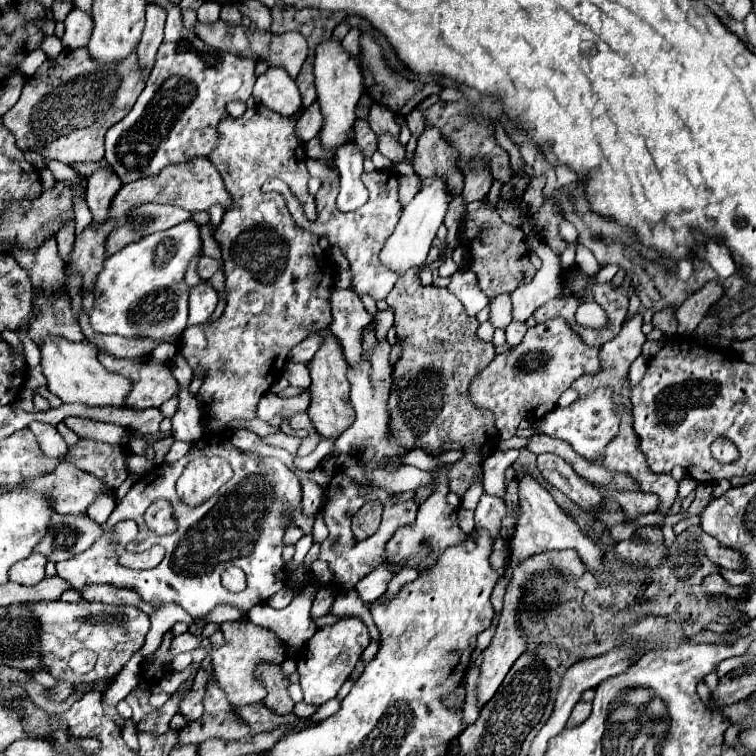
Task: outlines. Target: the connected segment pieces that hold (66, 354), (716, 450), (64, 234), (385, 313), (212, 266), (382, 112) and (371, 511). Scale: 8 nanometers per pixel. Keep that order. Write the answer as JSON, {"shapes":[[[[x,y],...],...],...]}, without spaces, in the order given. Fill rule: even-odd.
{"shapes":[[[[45,336],[41,342],[41,368],[47,378],[47,388],[63,402],[123,408],[127,390],[131,390],[131,384],[123,376],[111,374],[101,366],[97,346],[91,342],[69,342],[61,336]]],[[[719,438],[719,440],[711,446],[711,452],[713,452],[713,456],[715,456],[719,462],[723,462],[723,464],[733,462],[733,460],[737,458],[735,446],[731,446],[731,442],[725,442],[725,438]]],[[[69,220],[69,222],[59,230],[59,240],[57,240],[57,244],[59,244],[59,256],[61,256],[63,260],[67,260],[67,258],[69,258],[67,254],[71,254],[73,244],[75,244],[73,228],[75,228],[75,222],[71,222],[71,220]]],[[[387,308],[387,310],[381,310],[375,314],[375,320],[377,320],[377,338],[383,338],[387,336],[389,328],[393,326],[395,322],[395,314],[393,314],[393,308]]],[[[201,256],[199,264],[197,264],[197,276],[201,280],[209,280],[217,270],[219,270],[219,262],[217,260],[213,260],[209,256]]],[[[377,102],[371,106],[371,114],[369,114],[369,122],[371,122],[371,128],[381,134],[381,132],[389,132],[393,136],[399,134],[399,126],[395,122],[395,114],[383,106],[379,106]]],[[[367,502],[355,516],[353,516],[353,532],[357,540],[369,538],[377,532],[379,522],[381,522],[381,512],[383,506],[379,506],[379,502]]]]}

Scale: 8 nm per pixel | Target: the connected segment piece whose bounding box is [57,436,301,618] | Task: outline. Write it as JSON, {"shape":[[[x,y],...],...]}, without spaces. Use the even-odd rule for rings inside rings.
{"shape":[[[209,436],[197,442],[185,458],[177,460],[175,464],[163,464],[149,474],[143,474],[131,486],[127,496],[115,506],[107,522],[101,524],[101,538],[97,538],[95,544],[83,554],[57,562],[57,576],[71,582],[75,588],[99,582],[129,588],[151,606],[177,602],[193,618],[209,614],[217,604],[233,604],[241,610],[249,610],[257,604],[265,604],[285,586],[287,566],[281,558],[281,538],[285,532],[281,506],[285,502],[291,506],[299,506],[301,502],[301,484],[287,466],[275,466],[275,458],[255,460],[241,454],[241,450],[235,448],[225,436]],[[201,455],[225,458],[233,466],[233,478],[223,484],[207,502],[203,502],[203,506],[181,506],[181,500],[175,492],[175,482],[191,458]],[[155,498],[167,498],[173,504],[179,528],[175,534],[161,538],[161,546],[167,550],[167,554],[159,566],[151,570],[127,570],[117,564],[113,554],[113,526],[119,520],[131,518],[147,532],[147,526],[143,526],[143,512]],[[229,566],[239,566],[245,572],[247,588],[243,592],[225,592],[221,586],[221,572]]]}

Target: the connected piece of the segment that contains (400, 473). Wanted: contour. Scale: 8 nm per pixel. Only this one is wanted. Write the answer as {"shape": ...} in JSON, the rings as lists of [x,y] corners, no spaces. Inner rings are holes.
{"shape":[[[400,465],[398,469],[376,469],[365,472],[369,480],[380,488],[387,488],[393,492],[405,492],[415,490],[420,486],[426,486],[433,481],[432,473],[420,470],[411,465]]]}

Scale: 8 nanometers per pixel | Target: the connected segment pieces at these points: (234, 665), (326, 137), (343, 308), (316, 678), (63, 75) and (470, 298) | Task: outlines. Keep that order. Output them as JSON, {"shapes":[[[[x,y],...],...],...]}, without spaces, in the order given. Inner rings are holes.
{"shapes":[[[[249,620],[241,622],[223,622],[221,632],[225,636],[225,644],[211,652],[211,664],[217,682],[225,690],[227,698],[235,706],[246,705],[263,700],[267,692],[261,680],[255,676],[255,668],[261,662],[271,662],[271,664],[281,664],[287,658],[287,646],[267,628],[255,626]]],[[[329,38],[321,42],[315,50],[315,86],[319,94],[319,104],[325,116],[323,130],[319,132],[319,140],[327,148],[337,148],[343,142],[347,142],[347,130],[355,124],[355,106],[365,92],[363,78],[361,78],[361,66],[357,64],[355,58],[347,54],[347,50],[341,46],[341,42]]],[[[333,290],[331,292],[331,332],[343,348],[343,354],[351,366],[359,362],[361,348],[361,330],[373,320],[365,310],[361,298],[353,290]]],[[[341,618],[337,624],[317,630],[315,636],[301,648],[299,652],[301,658],[297,662],[297,672],[301,676],[299,684],[301,684],[305,700],[319,706],[335,698],[343,682],[351,676],[367,644],[369,644],[369,632],[367,632],[367,626],[359,618]]],[[[85,48],[79,50],[63,50],[55,60],[47,60],[35,76],[27,78],[27,84],[21,92],[17,104],[3,114],[3,126],[11,130],[17,140],[17,146],[23,152],[37,152],[43,158],[59,160],[65,164],[75,162],[99,162],[103,160],[103,138],[107,128],[111,128],[119,118],[129,114],[135,98],[143,90],[143,72],[137,60],[137,52],[129,54],[121,62],[95,62]]],[[[463,268],[463,270],[457,270],[455,274],[451,274],[447,290],[463,302],[469,316],[475,316],[489,304],[489,298],[477,286],[477,274],[471,272],[469,268]]]]}

